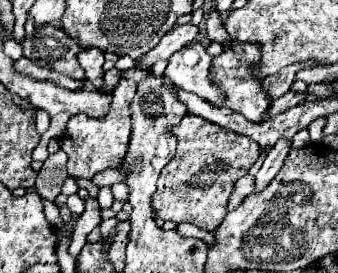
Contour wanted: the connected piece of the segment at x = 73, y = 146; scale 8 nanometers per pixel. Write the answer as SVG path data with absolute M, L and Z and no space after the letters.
M121 80L113 90L113 102L109 106L109 116L103 116L101 120L91 120L85 114L71 116L67 130L61 138L61 148L69 156L67 170L73 178L93 178L99 170L115 168L123 160L127 152L127 144L129 144L129 134L131 134L129 104L135 92L137 92L137 84L133 80Z

